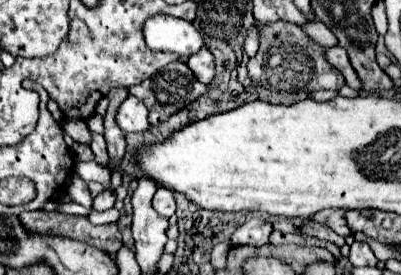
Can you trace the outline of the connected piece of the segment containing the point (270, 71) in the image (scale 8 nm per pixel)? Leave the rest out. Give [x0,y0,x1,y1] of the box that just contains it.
[247,22,345,104]

